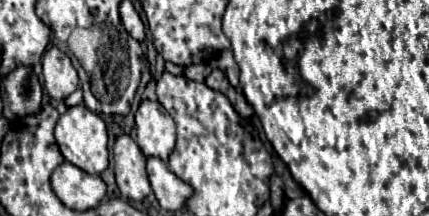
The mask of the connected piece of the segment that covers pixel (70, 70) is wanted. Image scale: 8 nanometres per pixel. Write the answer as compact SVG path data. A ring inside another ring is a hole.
M55 46L43 54L43 82L47 96L53 100L65 100L79 86L77 70L73 68L67 54Z

